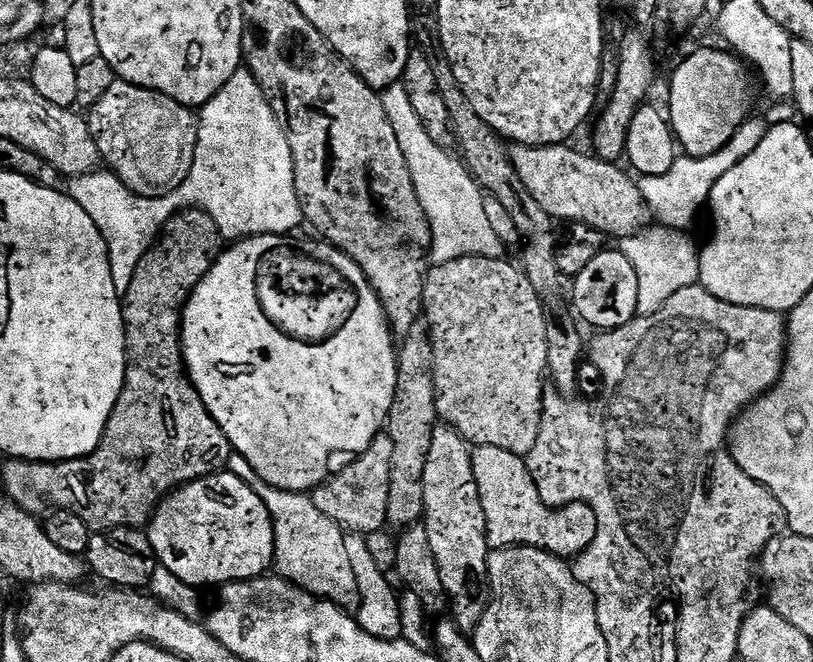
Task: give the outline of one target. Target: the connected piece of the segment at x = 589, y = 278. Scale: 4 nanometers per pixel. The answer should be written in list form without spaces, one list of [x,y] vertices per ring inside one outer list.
[[[613,250],[613,252],[597,251],[596,257],[574,277],[571,283],[572,300],[576,303],[574,312],[585,325],[587,325],[586,323],[593,324],[596,330],[611,330],[626,326],[631,320],[636,319],[638,315],[636,310],[638,306],[638,274],[623,252],[619,250]]]

